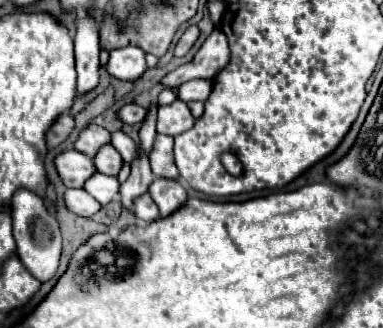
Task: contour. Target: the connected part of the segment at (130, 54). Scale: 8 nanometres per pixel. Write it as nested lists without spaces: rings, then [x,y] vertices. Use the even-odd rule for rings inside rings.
[[[123,47],[109,53],[107,73],[121,81],[137,81],[147,69],[145,51],[139,47]]]

